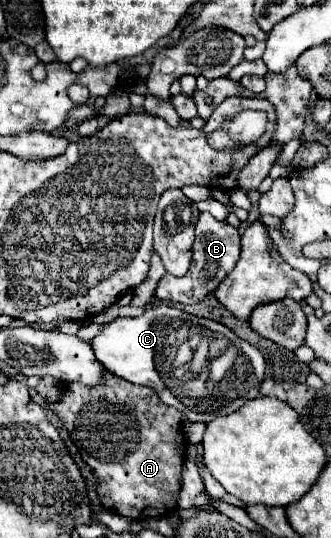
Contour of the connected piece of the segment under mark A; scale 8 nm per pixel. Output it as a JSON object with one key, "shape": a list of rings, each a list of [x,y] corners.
{"shape":[[[105,373],[97,387],[63,383],[61,399],[47,407],[63,421],[81,459],[91,467],[99,501],[107,511],[143,521],[177,507],[187,447],[183,415],[165,405],[153,389]]]}

